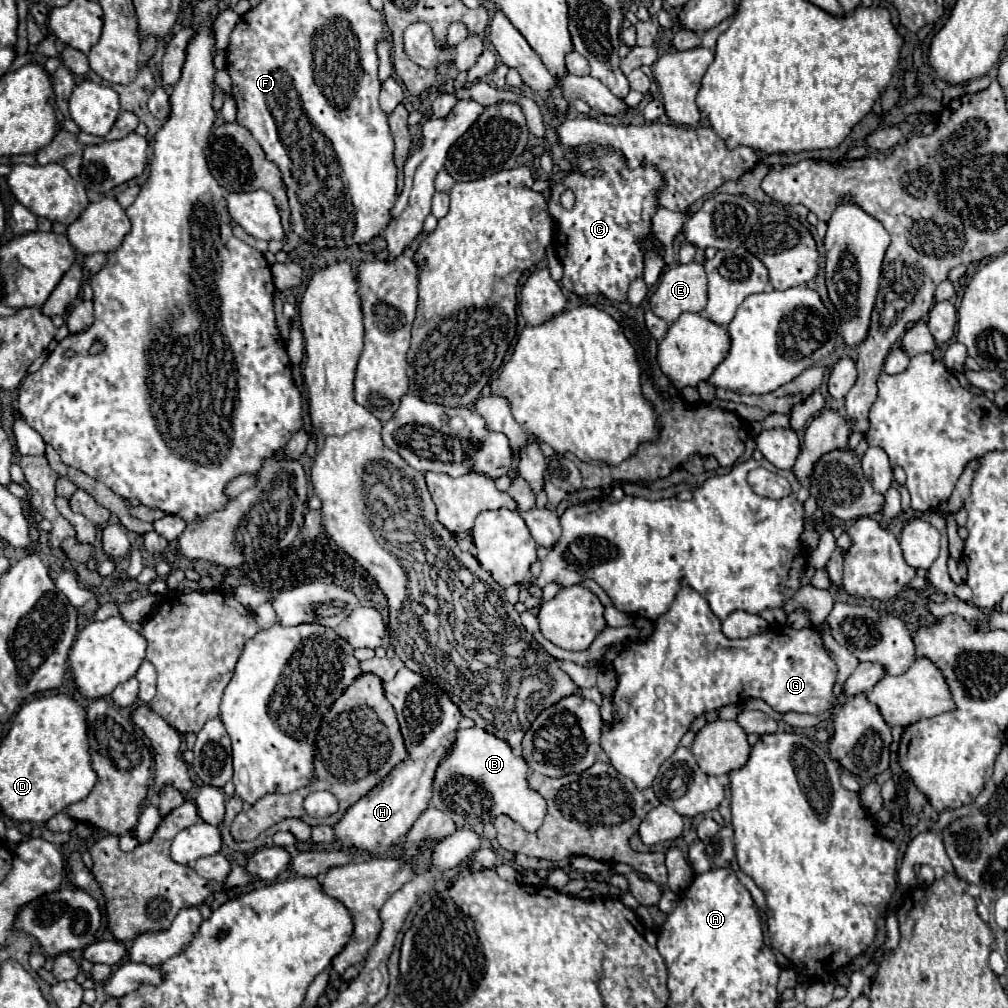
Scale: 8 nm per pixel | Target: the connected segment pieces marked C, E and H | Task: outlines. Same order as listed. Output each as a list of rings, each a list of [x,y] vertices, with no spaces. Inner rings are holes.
[[[597,151],[593,157],[577,157],[575,153],[567,155],[569,161],[575,161],[579,171],[589,171],[589,169],[601,169],[601,177],[583,177],[581,173],[571,173],[563,181],[559,181],[553,187],[553,195],[549,201],[549,213],[557,221],[557,235],[561,241],[559,245],[559,259],[563,263],[563,279],[561,285],[565,289],[571,289],[575,295],[595,295],[601,293],[607,299],[613,301],[625,301],[627,299],[627,289],[629,283],[637,277],[643,275],[643,255],[645,249],[643,245],[637,243],[639,237],[651,235],[651,217],[657,211],[657,201],[653,201],[653,193],[657,193],[657,169],[641,167],[641,169],[627,169],[625,159],[617,153],[609,151]],[[563,189],[573,189],[575,191],[575,203],[571,209],[563,209],[559,205],[559,193]]]
[[[677,263],[659,277],[655,291],[649,295],[649,309],[673,323],[681,313],[701,313],[707,301],[707,277],[701,263]]]
[[[405,667],[391,681],[385,681],[383,689],[385,697],[395,707],[405,745],[409,749],[409,759],[399,763],[381,785],[371,789],[353,807],[349,807],[345,817],[333,827],[335,837],[345,847],[367,851],[371,855],[385,853],[393,845],[397,845],[401,837],[409,833],[417,817],[427,809],[433,795],[431,783],[437,761],[441,761],[445,749],[451,745],[453,733],[457,731],[457,723],[461,719],[461,711],[457,709],[457,705],[453,705],[451,699],[441,693],[441,689]]]

